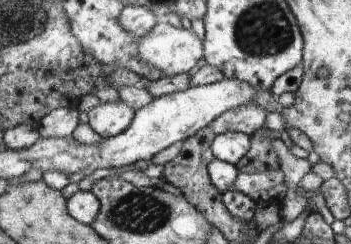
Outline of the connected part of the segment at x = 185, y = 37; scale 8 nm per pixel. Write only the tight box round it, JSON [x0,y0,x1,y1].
[140,19,205,77]

